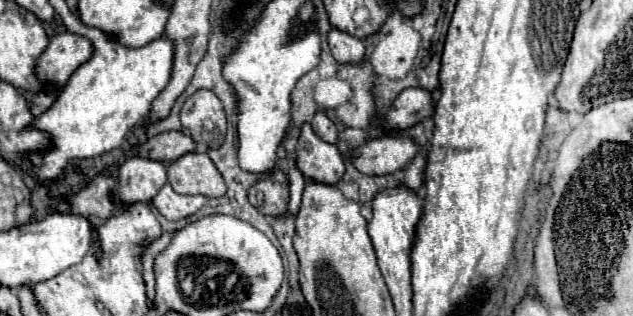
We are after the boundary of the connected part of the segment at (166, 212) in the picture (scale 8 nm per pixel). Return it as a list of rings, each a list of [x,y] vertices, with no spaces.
[[[165,184],[157,196],[153,198],[153,206],[167,218],[167,220],[183,220],[193,216],[205,206],[205,196],[185,196],[177,194],[169,184]]]

